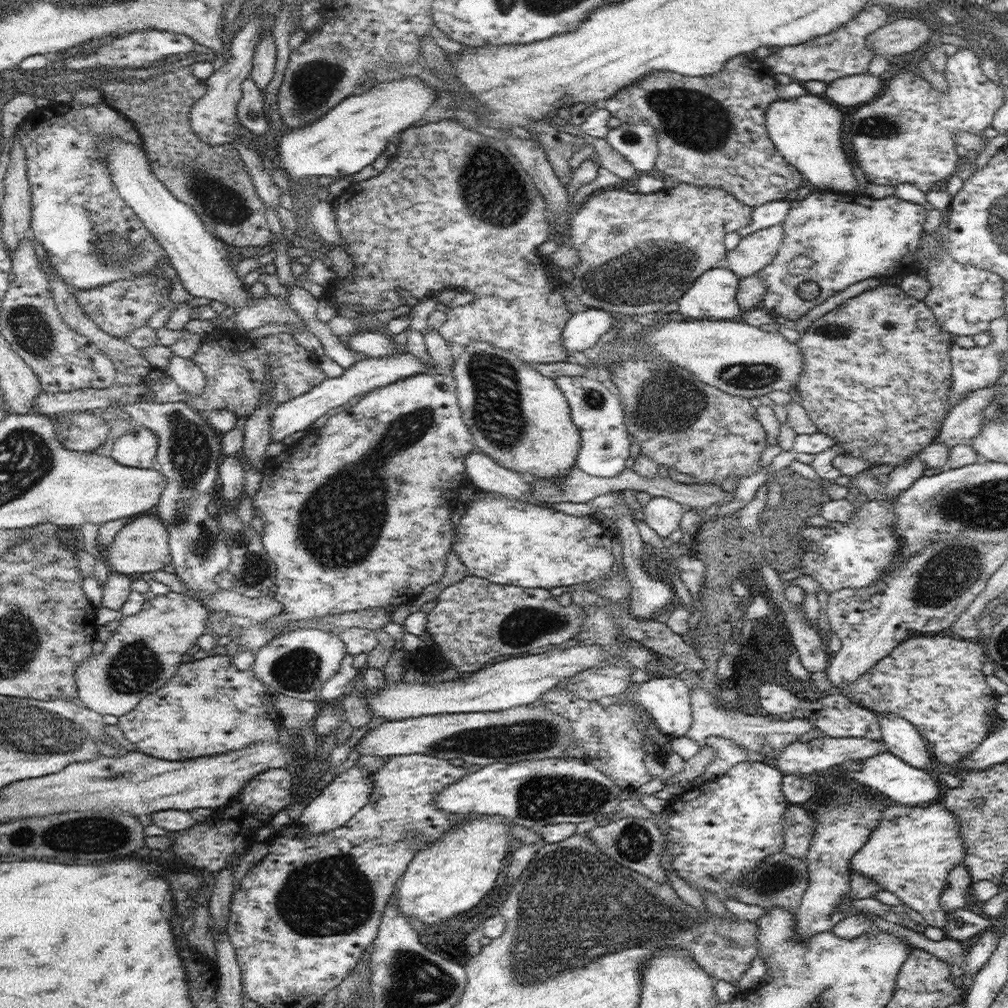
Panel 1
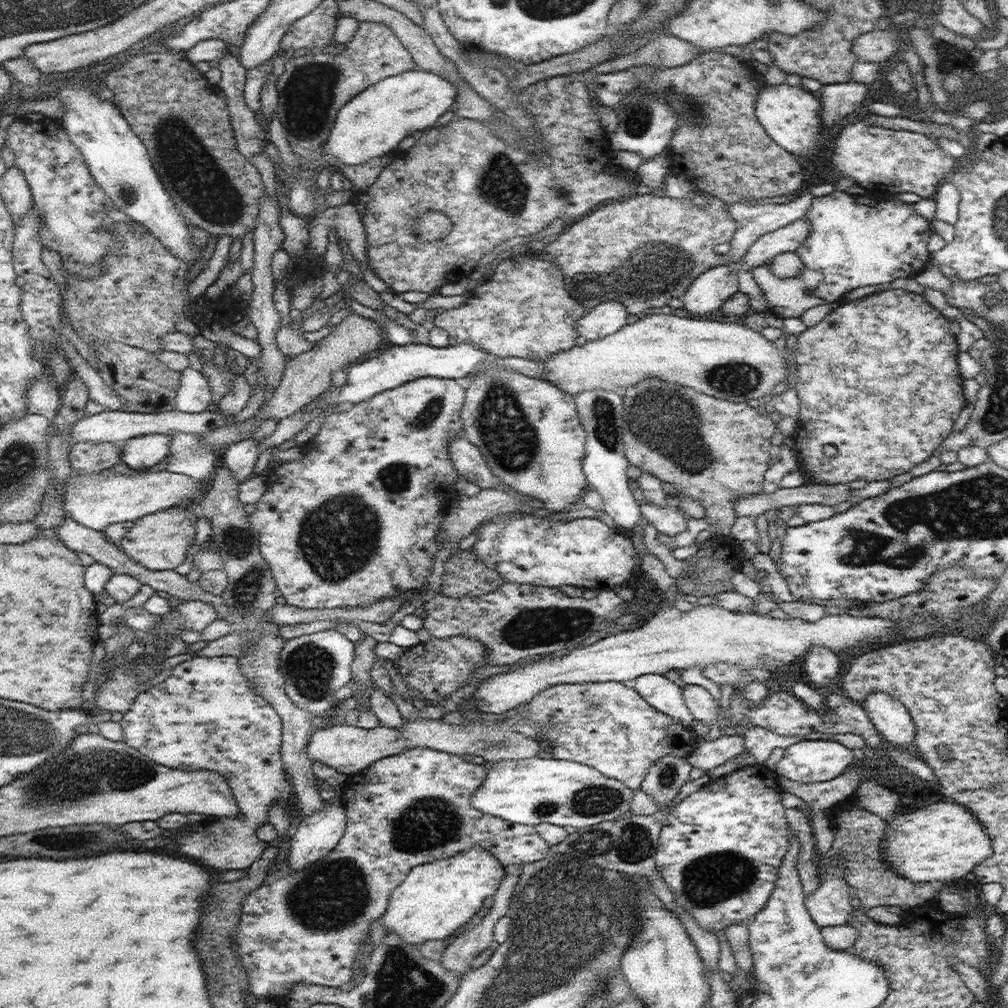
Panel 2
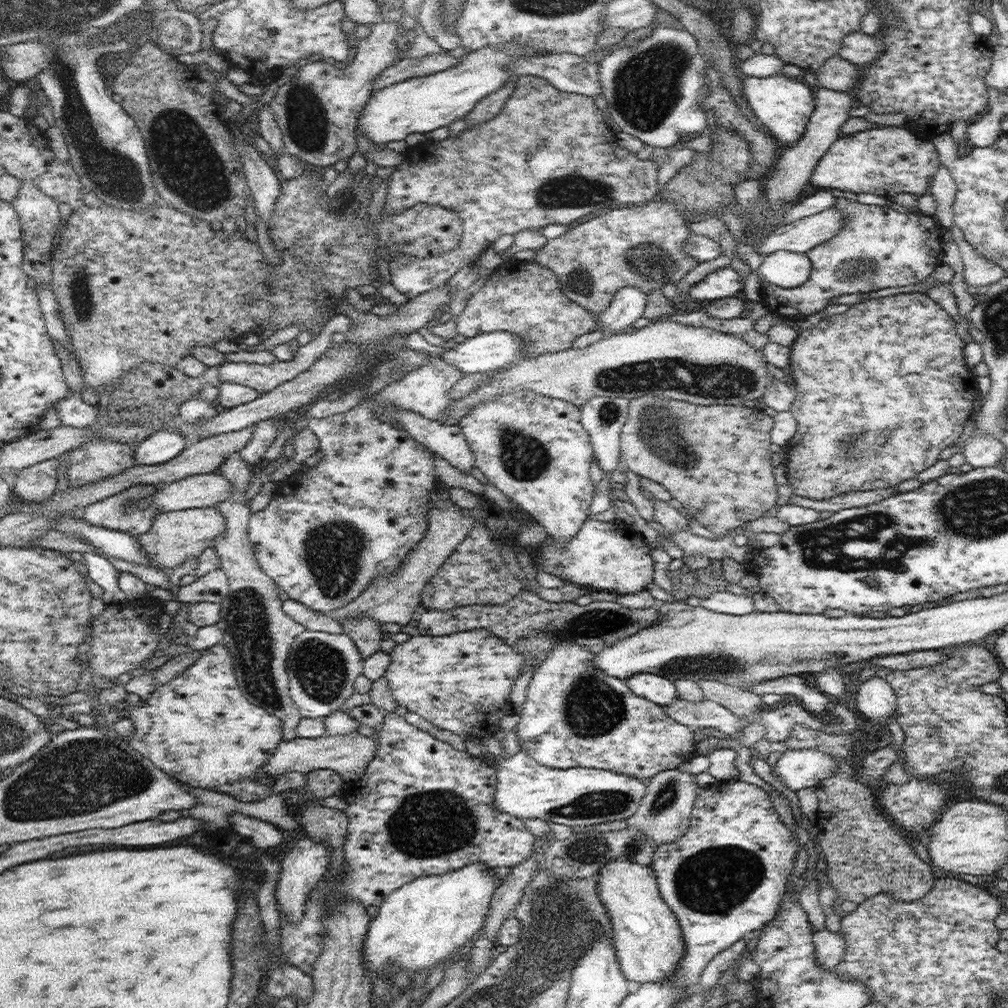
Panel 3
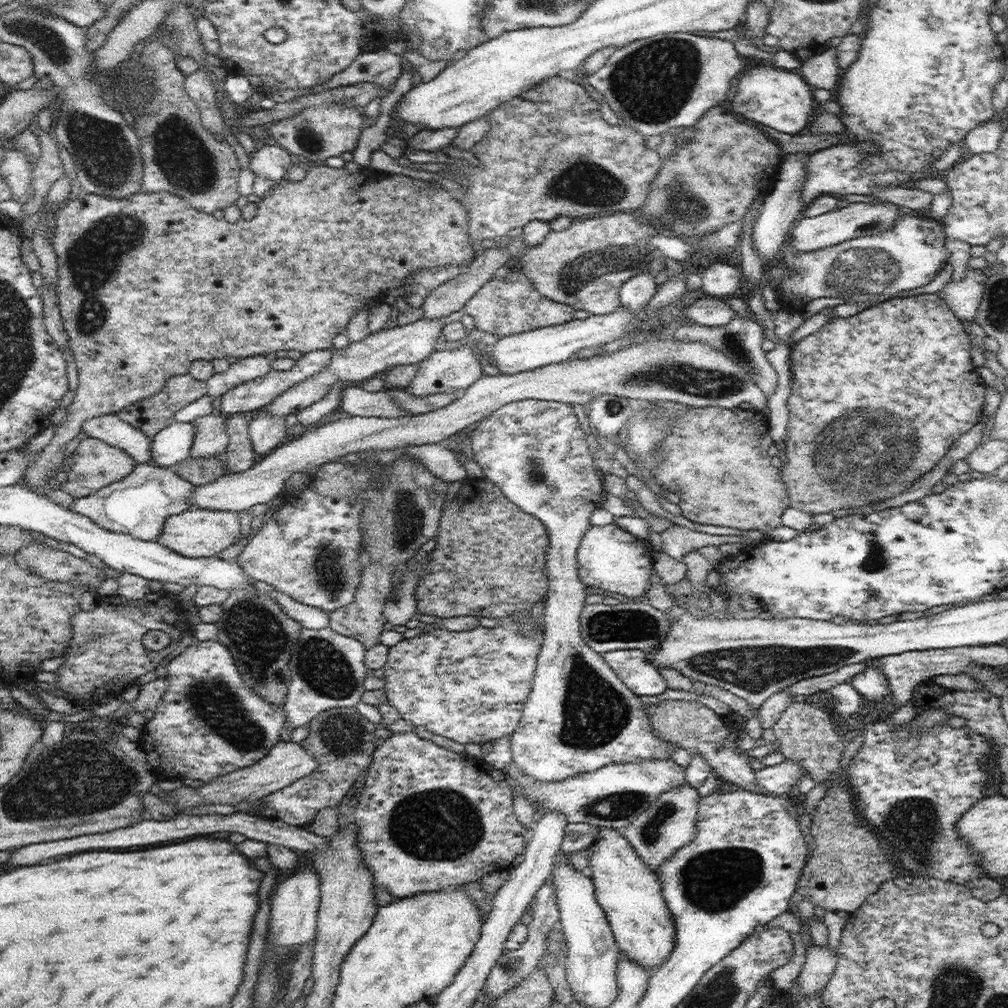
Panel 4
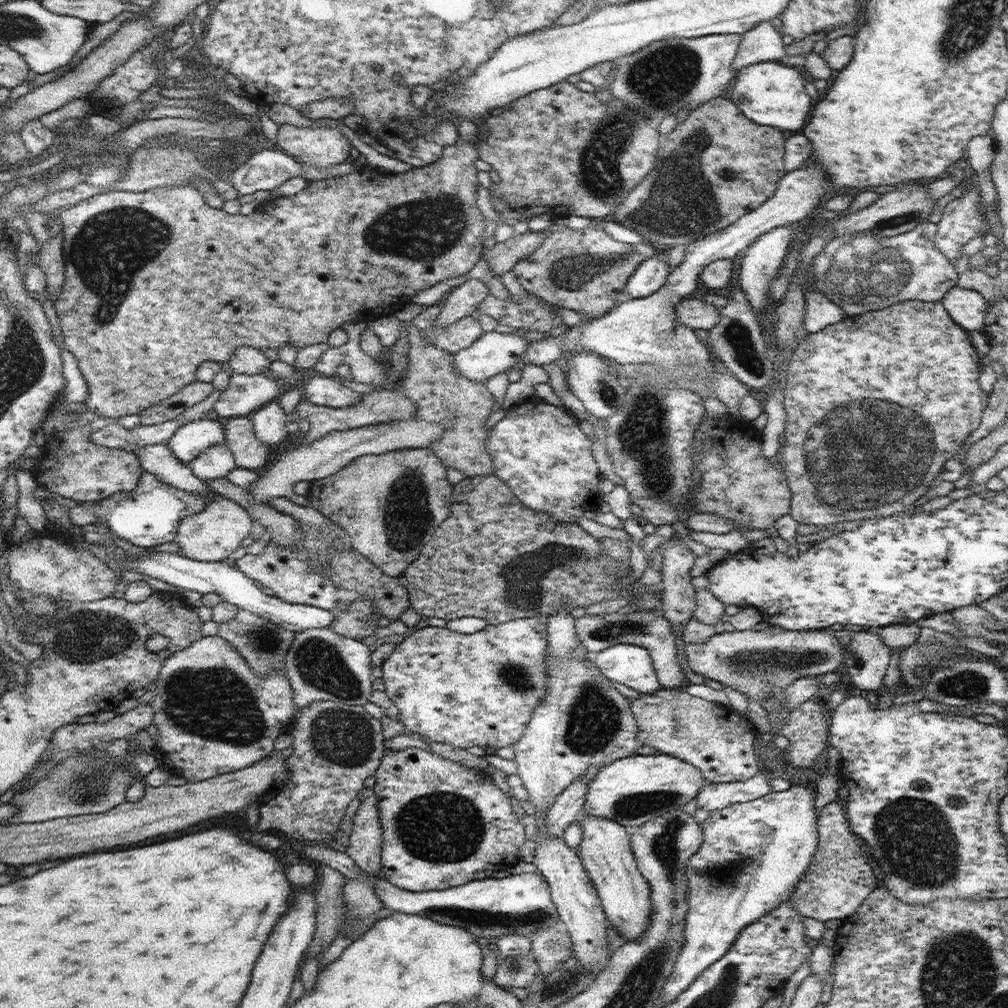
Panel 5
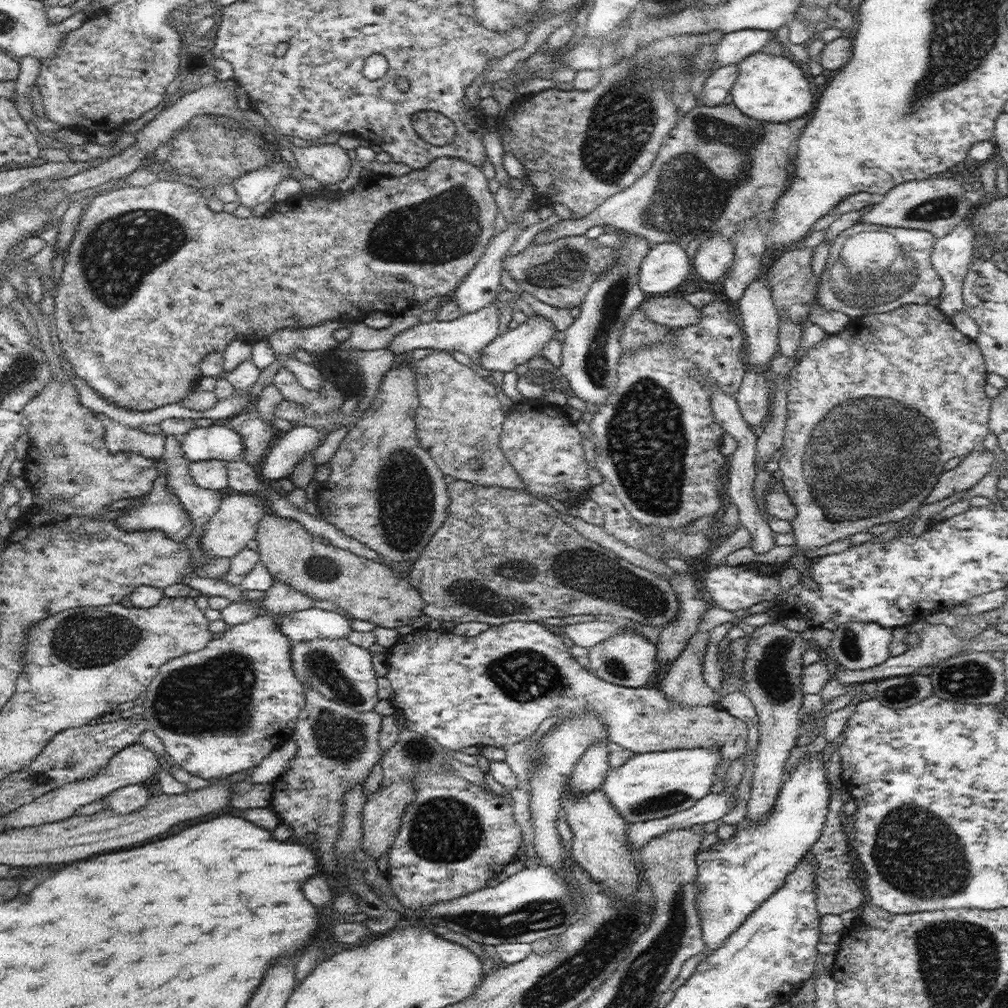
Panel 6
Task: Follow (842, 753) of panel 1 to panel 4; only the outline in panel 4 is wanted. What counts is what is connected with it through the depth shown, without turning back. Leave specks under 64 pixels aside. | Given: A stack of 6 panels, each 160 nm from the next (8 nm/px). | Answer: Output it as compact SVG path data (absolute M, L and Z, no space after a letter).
M786 760L778 765L765 766L755 772L757 786L772 795L789 793L792 786L801 776L806 776L806 770L793 760Z

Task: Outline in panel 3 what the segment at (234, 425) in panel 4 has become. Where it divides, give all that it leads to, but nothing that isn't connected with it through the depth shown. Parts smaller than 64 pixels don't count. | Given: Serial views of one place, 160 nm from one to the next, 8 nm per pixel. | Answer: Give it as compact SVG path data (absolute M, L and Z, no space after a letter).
M236 452L228 456L218 471L235 490L230 491L226 501L216 506L227 523L226 531L215 538L213 546L219 559L219 568L227 574L229 593L221 602L221 619L215 625L223 632L222 643L230 651L233 669L244 698L283 722L285 741L298 737L296 729L302 717L289 693L286 663L291 644L306 628L284 612L283 601L278 597L278 586L260 568L258 559L254 557L254 547L248 532L252 512L244 498L252 476L251 469Z

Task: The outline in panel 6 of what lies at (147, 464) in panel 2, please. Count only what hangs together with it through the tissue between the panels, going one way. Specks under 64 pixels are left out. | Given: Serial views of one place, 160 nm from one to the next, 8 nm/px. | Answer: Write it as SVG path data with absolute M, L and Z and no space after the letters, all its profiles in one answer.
M216 422L209 428L196 426L180 441L181 451L188 461L217 459L228 462L244 457L244 443L240 434L226 422Z

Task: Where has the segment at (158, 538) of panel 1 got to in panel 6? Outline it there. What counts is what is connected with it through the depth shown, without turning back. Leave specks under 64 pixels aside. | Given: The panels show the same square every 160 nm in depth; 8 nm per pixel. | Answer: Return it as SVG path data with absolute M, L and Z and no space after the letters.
M237 494L228 496L221 500L216 514L206 523L203 534L201 534L201 547L214 558L229 558L230 560L241 550L246 548L246 544L255 538L261 518L265 511L271 511L270 506L266 506L265 500L260 496L252 494Z

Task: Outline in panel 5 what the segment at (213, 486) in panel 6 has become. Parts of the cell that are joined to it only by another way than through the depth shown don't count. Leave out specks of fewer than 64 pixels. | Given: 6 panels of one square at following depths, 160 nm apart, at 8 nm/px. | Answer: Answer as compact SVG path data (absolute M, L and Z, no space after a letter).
M225 442L210 444L188 464L200 480L216 480L236 468L232 452Z

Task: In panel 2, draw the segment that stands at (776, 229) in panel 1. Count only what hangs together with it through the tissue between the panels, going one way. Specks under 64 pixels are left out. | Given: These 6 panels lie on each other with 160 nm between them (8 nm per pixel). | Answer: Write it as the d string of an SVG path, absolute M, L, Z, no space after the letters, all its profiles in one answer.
M799 219L774 232L763 234L752 244L739 264L742 269L749 271L762 265L768 265L777 254L794 252L799 246L802 246L810 231L810 222Z

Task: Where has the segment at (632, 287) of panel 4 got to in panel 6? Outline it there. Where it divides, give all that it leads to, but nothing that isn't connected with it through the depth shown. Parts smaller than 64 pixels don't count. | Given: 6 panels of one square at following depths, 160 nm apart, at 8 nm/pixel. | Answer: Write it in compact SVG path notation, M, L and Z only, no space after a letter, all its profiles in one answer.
M674 241L657 244L649 250L640 267L639 285L648 296L670 292L690 274L686 249Z

